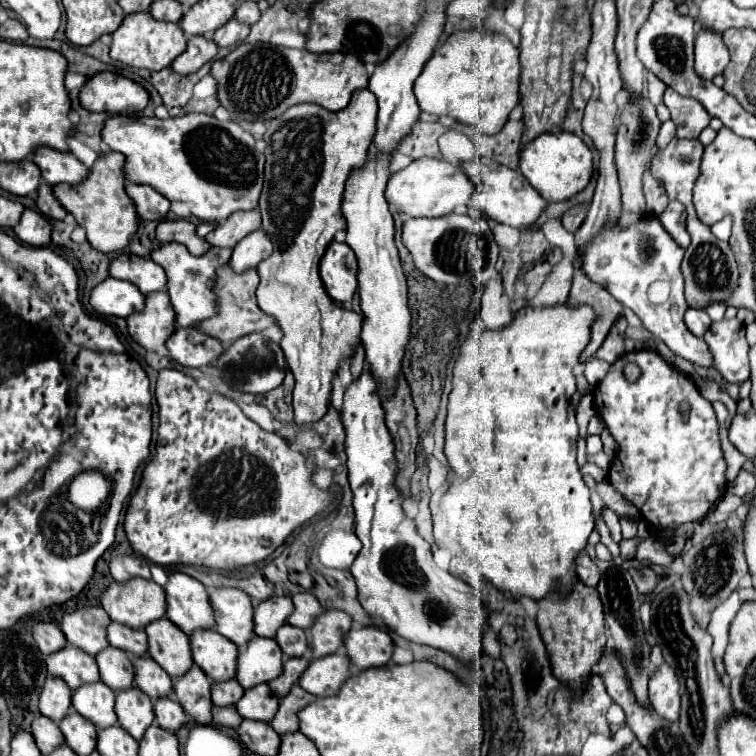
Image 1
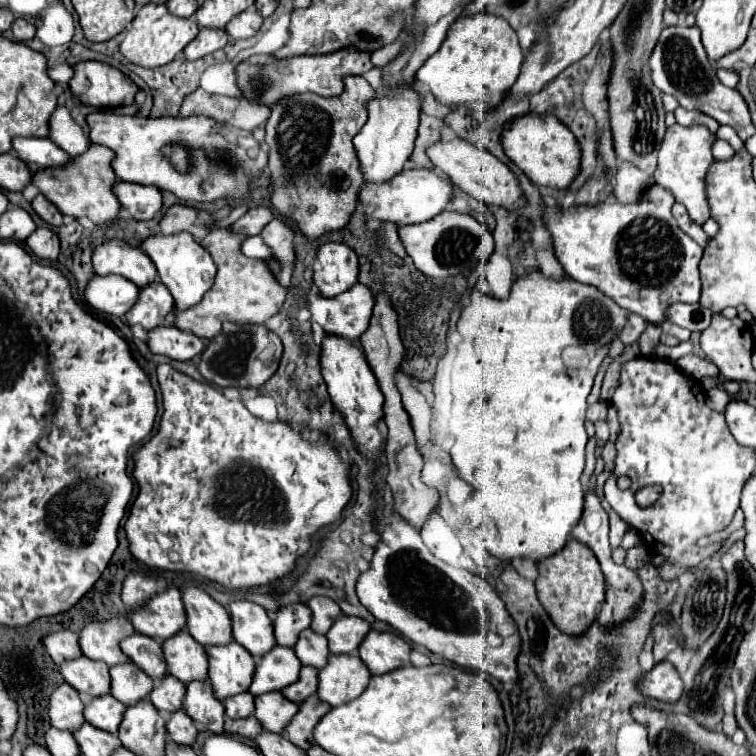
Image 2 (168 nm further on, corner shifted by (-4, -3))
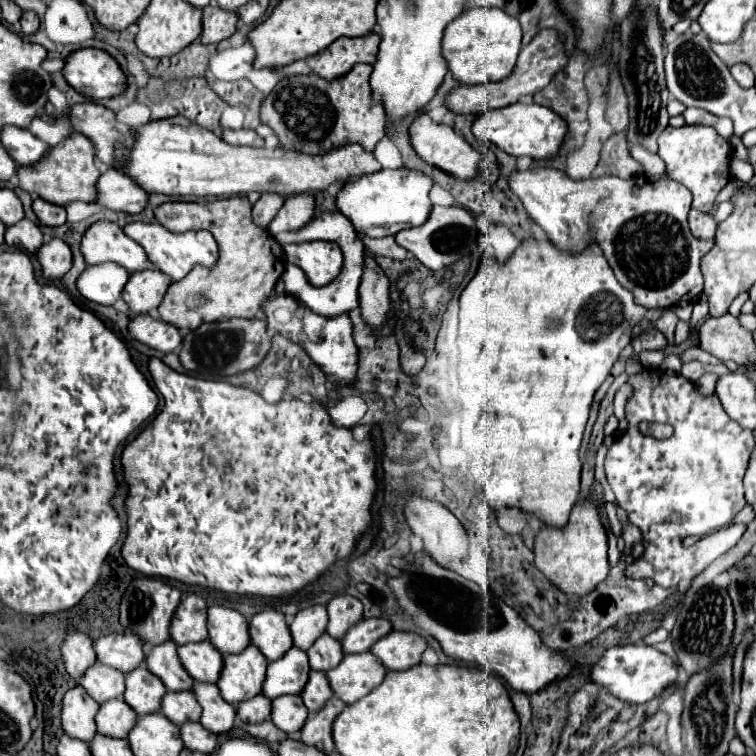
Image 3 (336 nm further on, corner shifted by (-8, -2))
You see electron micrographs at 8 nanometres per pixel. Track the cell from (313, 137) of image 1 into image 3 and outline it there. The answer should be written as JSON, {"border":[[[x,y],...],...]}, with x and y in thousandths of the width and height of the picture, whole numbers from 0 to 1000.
{"border":[[[471,86],[466,94],[450,102],[450,107],[426,107],[423,102],[376,102],[368,107],[365,118],[347,136],[344,149],[347,163],[352,163],[362,173],[362,179],[370,184],[370,194],[378,200],[394,200],[405,205],[431,205],[439,197],[474,189],[481,194],[481,200],[492,202],[497,189],[511,176],[511,160],[508,160],[508,144],[503,144],[503,139],[492,139],[487,112],[489,97],[492,97],[489,86]]]}

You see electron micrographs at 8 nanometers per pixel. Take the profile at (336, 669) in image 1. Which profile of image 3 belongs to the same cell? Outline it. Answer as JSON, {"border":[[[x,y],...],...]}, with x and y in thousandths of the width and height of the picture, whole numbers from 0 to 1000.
{"border":[[[492,864],[455,866],[447,882],[431,890],[444,922],[471,930],[508,901],[508,880]]]}

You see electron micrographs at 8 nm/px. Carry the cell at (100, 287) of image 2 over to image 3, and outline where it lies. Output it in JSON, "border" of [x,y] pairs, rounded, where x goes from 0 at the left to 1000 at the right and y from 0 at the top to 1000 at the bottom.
{"border":[[[116,351],[103,366],[101,380],[108,393],[122,401],[151,403],[159,396],[169,366],[172,361],[159,356],[159,351]]]}

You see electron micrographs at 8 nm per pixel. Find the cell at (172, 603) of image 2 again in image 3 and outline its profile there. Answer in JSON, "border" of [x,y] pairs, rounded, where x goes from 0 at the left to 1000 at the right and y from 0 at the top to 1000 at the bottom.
{"border":[[[249,784],[241,790],[238,800],[230,808],[225,824],[225,843],[235,853],[254,851],[254,848],[272,848],[272,798],[267,790]]]}

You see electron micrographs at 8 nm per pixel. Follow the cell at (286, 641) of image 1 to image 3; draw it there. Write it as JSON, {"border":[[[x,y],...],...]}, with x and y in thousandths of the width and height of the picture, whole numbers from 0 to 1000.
{"border":[[[426,837],[405,864],[410,872],[410,882],[415,888],[426,888],[426,890],[444,882],[452,874],[450,872],[450,848],[437,843],[434,837]]]}

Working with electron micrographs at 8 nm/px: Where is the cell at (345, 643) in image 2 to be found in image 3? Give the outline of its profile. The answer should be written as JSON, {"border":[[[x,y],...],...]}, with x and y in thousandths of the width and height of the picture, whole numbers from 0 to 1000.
{"border":[[[476,819],[458,835],[450,851],[455,864],[479,864],[487,861],[495,853],[495,848],[500,848],[516,835],[519,827],[511,819]]]}

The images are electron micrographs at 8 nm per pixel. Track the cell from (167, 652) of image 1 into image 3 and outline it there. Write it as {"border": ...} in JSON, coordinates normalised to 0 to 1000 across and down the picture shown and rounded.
{"border":[[[278,848],[238,853],[235,869],[257,901],[286,903],[291,898],[291,885],[294,885],[296,869],[291,866],[291,861],[283,858],[283,853]]]}

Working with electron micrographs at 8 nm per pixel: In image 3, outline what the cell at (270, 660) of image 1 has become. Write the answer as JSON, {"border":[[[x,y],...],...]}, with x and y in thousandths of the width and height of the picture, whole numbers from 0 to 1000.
{"border":[[[381,858],[381,864],[354,880],[352,901],[347,906],[347,919],[360,925],[370,919],[394,919],[405,906],[410,890],[407,869],[399,858]]]}

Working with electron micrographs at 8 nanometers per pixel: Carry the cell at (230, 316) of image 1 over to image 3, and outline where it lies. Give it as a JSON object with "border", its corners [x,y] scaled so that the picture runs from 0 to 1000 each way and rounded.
{"border":[[[310,258],[304,263],[291,263],[280,269],[214,269],[204,276],[206,292],[230,308],[243,308],[251,303],[272,303],[283,311],[291,343],[280,356],[259,353],[243,372],[230,372],[222,380],[222,390],[209,409],[214,425],[241,435],[254,438],[267,427],[280,427],[291,422],[336,422],[347,403],[362,388],[362,377],[376,361],[376,332],[362,319],[362,313],[333,295],[333,271],[323,258]]]}

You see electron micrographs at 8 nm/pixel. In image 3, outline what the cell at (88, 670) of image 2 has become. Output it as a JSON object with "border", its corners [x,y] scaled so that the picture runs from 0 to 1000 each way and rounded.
{"border":[[[124,877],[106,896],[103,906],[111,909],[114,917],[127,930],[138,930],[143,925],[161,922],[161,917],[164,917],[164,890],[159,890],[156,885],[148,885],[143,880],[135,880],[135,877]]]}

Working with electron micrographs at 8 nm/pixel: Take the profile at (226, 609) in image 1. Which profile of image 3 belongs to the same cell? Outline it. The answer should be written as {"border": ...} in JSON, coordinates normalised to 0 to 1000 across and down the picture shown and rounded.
{"border":[[[357,806],[344,808],[331,816],[331,851],[339,853],[354,874],[365,874],[386,856],[386,843],[381,837],[381,827],[376,813]]]}

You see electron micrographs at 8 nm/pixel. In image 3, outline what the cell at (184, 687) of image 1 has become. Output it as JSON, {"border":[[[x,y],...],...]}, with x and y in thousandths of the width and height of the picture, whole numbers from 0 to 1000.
{"border":[[[257,903],[257,919],[267,935],[265,956],[280,970],[299,970],[310,962],[312,935],[299,930],[291,922],[291,914],[283,903]]]}

